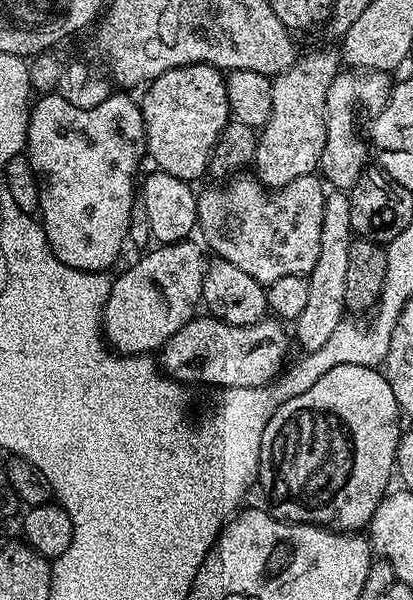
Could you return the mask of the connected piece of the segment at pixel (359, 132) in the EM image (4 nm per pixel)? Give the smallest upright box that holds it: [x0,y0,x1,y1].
[320,70,392,193]

